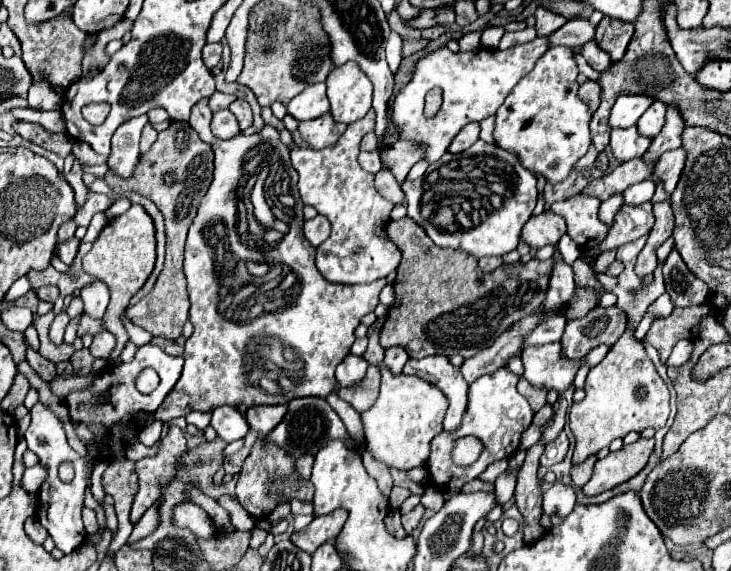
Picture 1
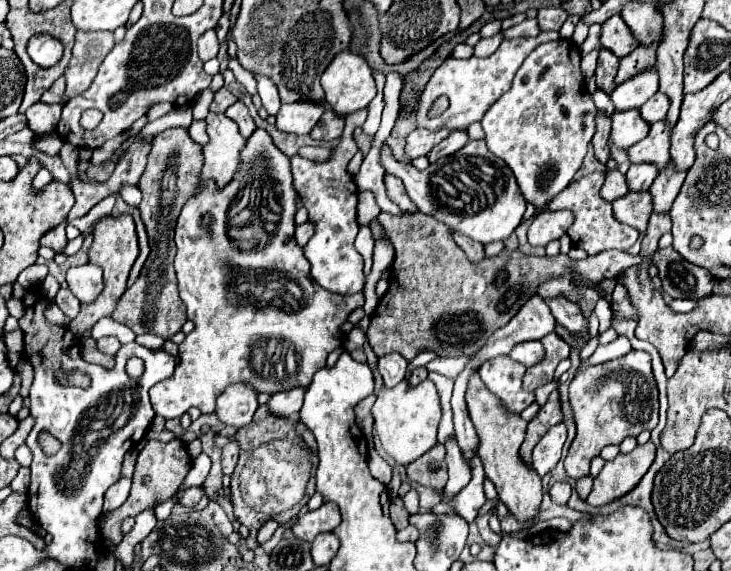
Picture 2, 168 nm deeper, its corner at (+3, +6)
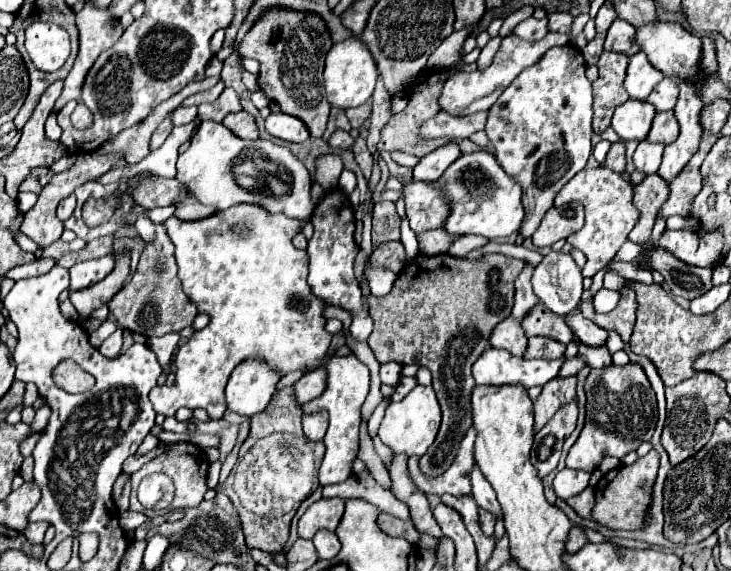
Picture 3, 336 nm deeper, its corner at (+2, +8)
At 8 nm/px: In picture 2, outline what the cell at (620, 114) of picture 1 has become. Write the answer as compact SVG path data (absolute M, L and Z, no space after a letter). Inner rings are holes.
M647 69L647 73L639 73L631 81L617 85L615 91L609 95L609 99L613 101L615 111L627 111L639 109L657 91L659 91L659 75L655 69Z

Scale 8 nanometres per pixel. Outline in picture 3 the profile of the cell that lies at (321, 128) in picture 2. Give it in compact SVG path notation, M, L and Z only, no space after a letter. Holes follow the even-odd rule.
M336 131L328 143L330 143L330 147L334 147L334 149L350 149L350 147L354 145L354 139L352 139L350 133L346 133L346 131Z

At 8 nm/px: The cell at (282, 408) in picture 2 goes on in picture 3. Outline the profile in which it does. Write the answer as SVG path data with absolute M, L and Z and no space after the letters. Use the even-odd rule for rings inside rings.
M318 367L308 371L294 387L296 387L296 397L300 399L300 403L308 403L316 397L320 397L326 389L326 369Z

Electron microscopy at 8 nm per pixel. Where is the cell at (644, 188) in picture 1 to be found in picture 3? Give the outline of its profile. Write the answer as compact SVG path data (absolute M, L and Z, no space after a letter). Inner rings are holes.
M648 139L640 141L638 149L634 153L634 165L636 165L636 169L642 171L642 173L646 173L646 175L656 173L658 167L660 167L660 161L662 161L662 151L664 151L662 143L650 143Z

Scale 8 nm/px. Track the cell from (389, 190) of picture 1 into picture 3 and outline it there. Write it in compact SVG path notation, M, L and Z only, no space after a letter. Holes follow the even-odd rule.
M410 181L404 187L404 203L406 203L406 217L414 233L444 227L450 215L450 203L444 191L430 187L426 183Z

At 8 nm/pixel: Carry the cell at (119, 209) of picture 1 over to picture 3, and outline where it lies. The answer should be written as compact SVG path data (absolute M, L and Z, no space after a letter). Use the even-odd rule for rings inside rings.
M40 258L30 264L24 264L10 269L6 273L6 277L12 279L12 281L36 277L48 273L54 265L55 261L52 258Z

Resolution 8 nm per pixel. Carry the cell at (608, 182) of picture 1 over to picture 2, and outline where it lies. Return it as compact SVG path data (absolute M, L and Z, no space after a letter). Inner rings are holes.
M657 121L655 125L651 125L651 131L645 139L641 139L639 143L627 149L629 161L631 163L651 163L659 171L663 171L671 159L669 157L669 145L671 145L669 135L671 135L671 129L667 129L663 121Z

